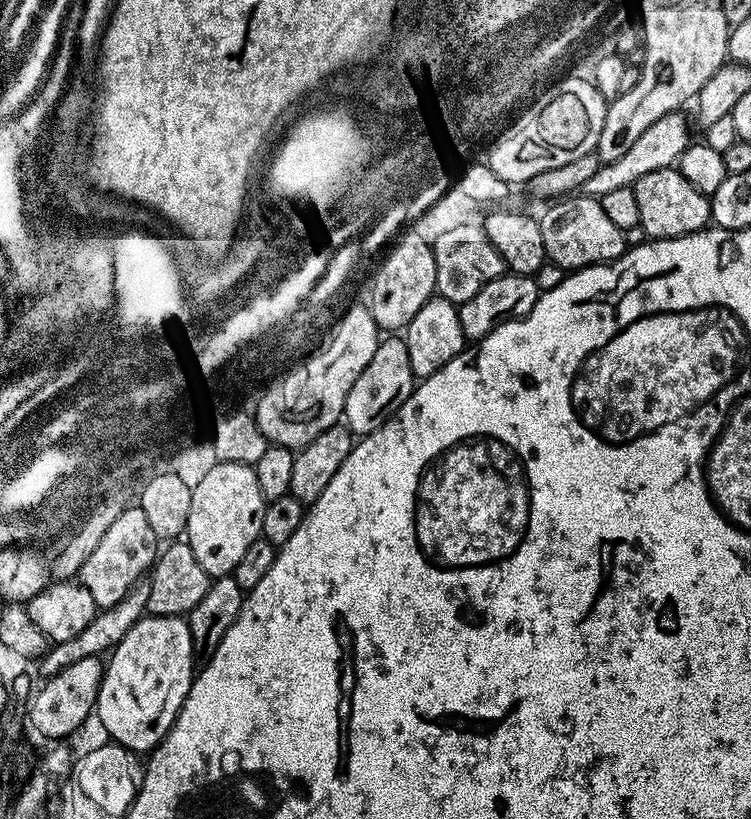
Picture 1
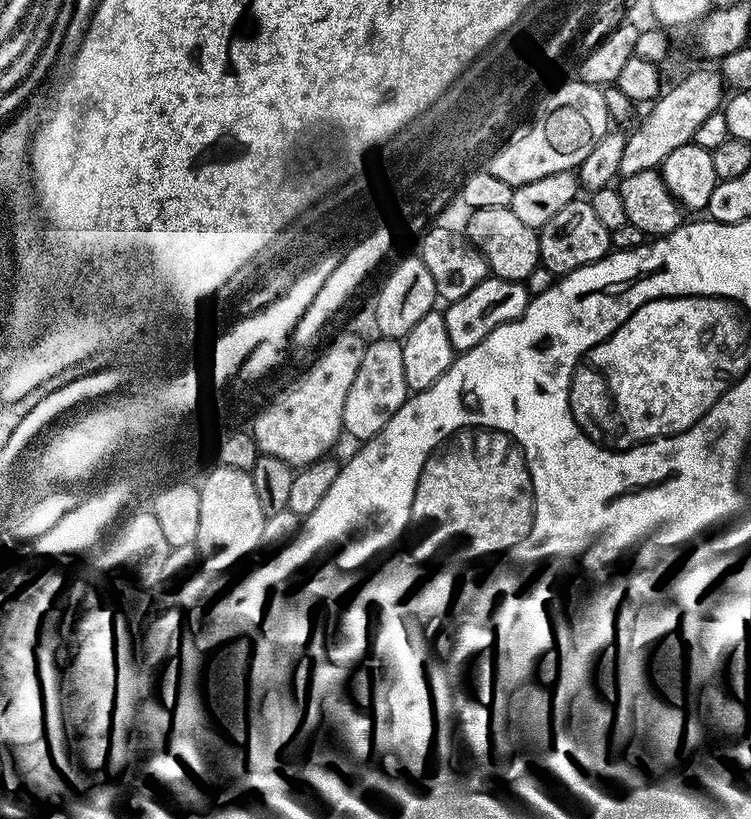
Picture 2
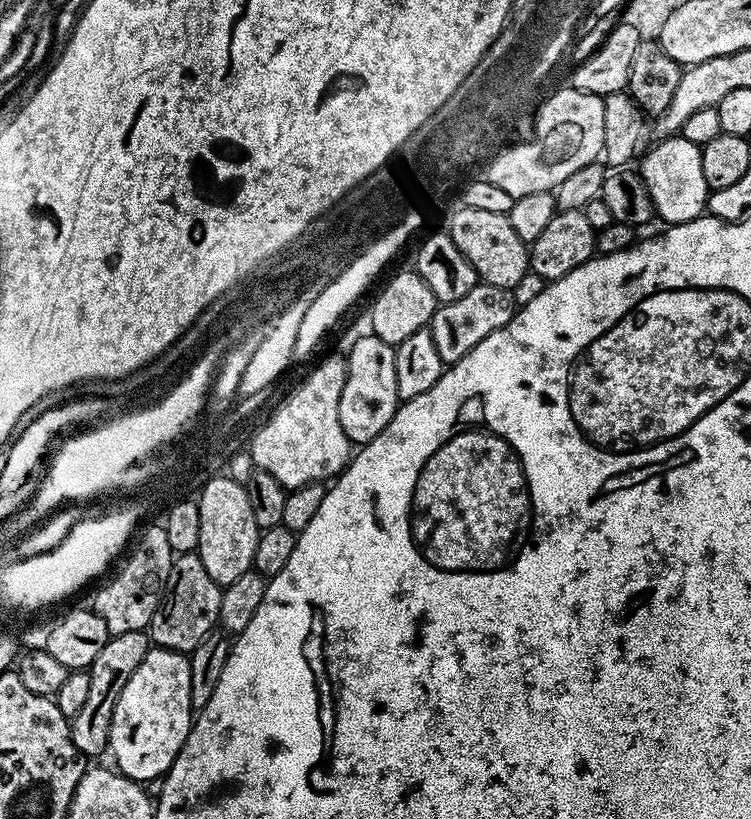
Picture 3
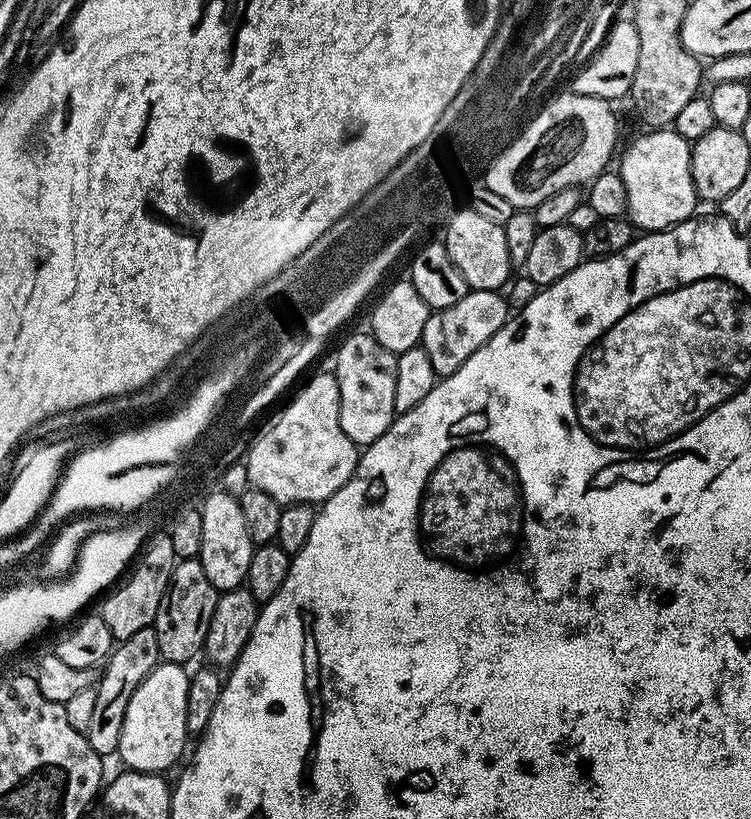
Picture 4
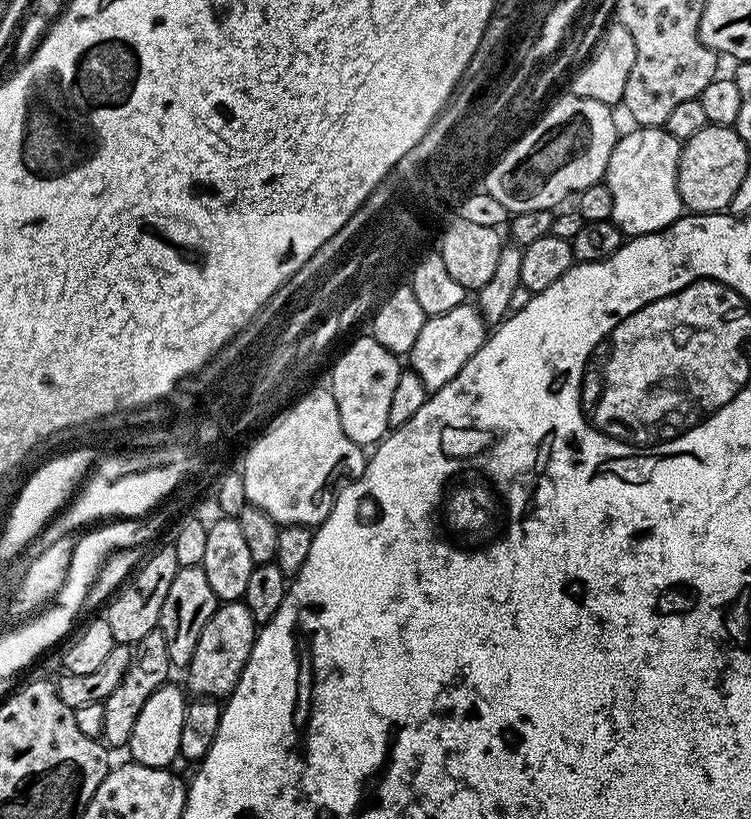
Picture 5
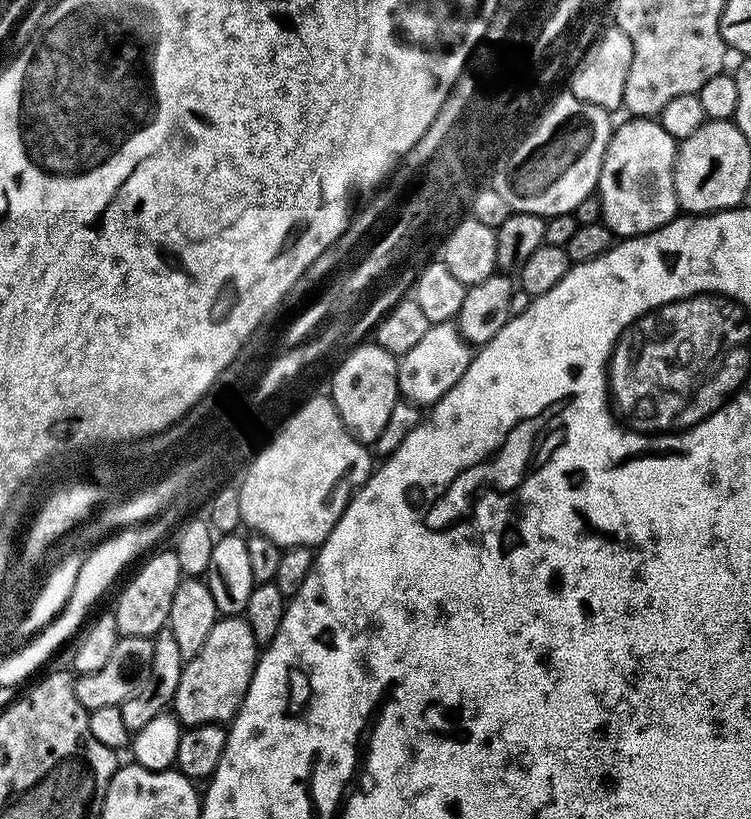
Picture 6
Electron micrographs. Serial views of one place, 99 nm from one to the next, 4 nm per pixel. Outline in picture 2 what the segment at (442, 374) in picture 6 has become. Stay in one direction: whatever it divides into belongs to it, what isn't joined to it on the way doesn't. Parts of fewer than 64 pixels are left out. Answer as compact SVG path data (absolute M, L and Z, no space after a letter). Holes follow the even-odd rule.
M489 275L487 280L478 282L478 286L470 290L470 294L462 294L462 298L451 301L443 309L443 313L446 335L450 337L453 353L469 352L498 326L522 318L522 314L528 309L529 299L527 283L519 280L503 280Z

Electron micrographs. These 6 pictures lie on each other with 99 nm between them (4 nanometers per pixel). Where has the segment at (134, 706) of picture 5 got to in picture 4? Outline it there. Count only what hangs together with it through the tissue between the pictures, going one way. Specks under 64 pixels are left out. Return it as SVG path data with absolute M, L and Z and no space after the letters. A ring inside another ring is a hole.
M155 627L138 630L138 634L130 634L130 638L119 641L113 647L112 655L108 657L99 673L99 683L95 686L94 711L90 717L90 726L86 726L84 731L90 746L101 758L117 755L122 734L122 718L126 718L126 706L130 706L130 698L134 698L134 690L142 686L144 679L159 663L161 658Z

